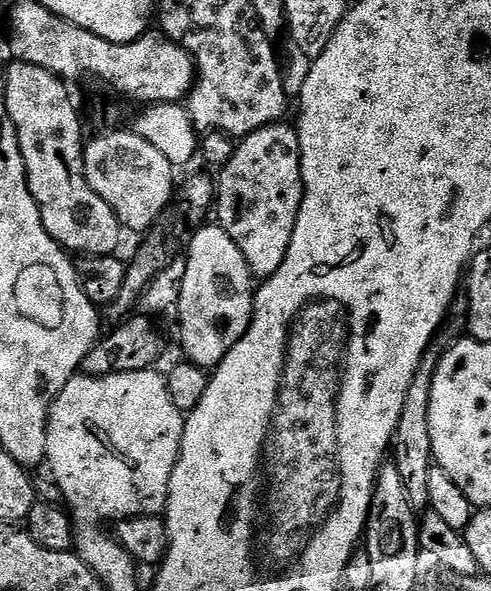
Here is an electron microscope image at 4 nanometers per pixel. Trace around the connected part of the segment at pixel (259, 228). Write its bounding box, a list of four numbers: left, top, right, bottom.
[217,123,301,278]

